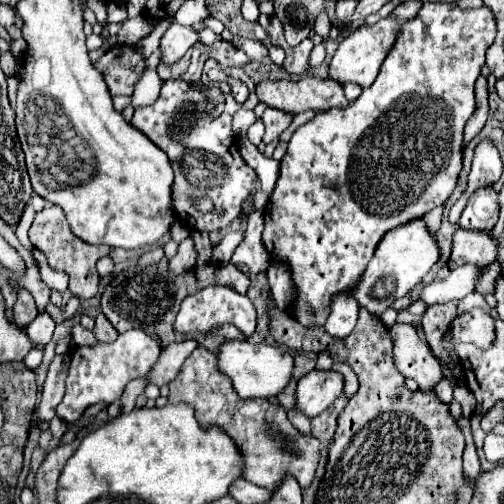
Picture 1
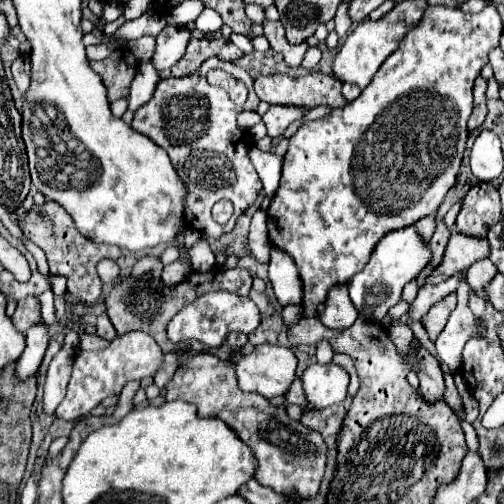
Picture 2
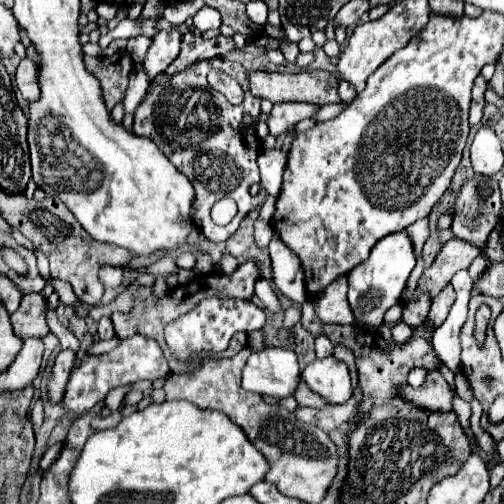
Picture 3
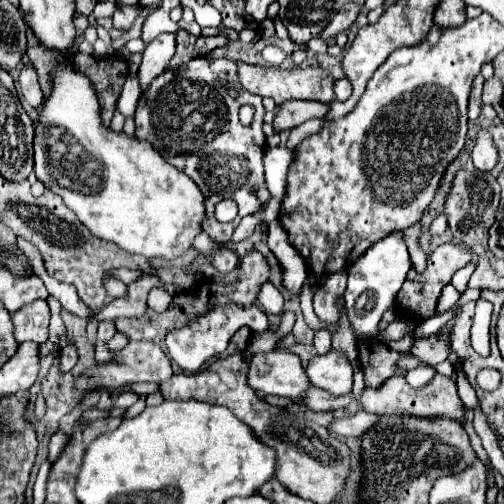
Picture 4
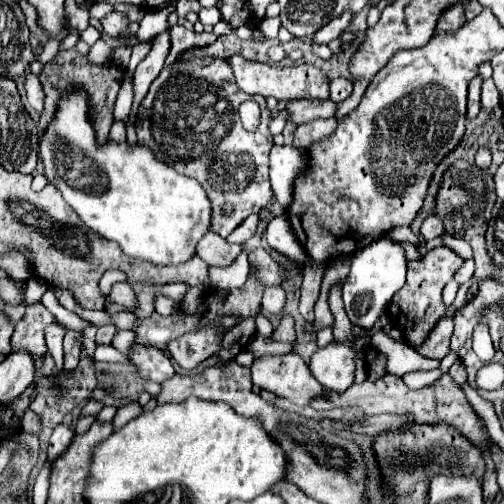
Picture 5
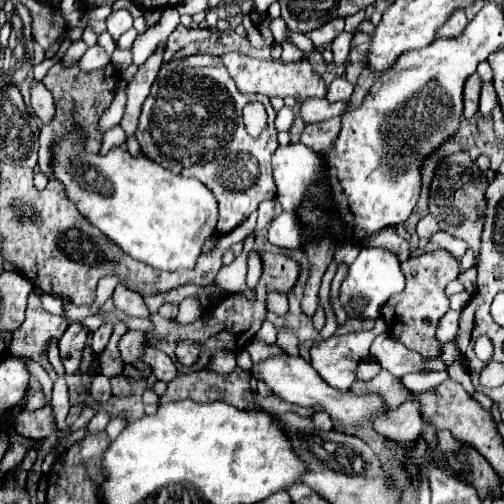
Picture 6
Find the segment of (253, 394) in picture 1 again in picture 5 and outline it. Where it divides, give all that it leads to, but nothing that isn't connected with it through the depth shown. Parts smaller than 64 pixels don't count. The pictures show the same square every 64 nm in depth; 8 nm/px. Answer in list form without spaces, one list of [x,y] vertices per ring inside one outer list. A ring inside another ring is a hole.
[[[296,352],[256,358],[250,370],[252,382],[258,388],[270,390],[298,406],[308,406],[324,392],[320,382],[312,376],[308,364]]]

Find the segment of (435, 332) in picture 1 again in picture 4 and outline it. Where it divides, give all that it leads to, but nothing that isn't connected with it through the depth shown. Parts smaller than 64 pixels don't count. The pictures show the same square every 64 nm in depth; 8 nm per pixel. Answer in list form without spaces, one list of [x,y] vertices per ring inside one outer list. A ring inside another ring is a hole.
[[[447,284],[440,295],[438,300],[436,312],[437,315],[445,313],[452,306],[454,306],[460,298],[460,293],[452,286],[452,284]]]

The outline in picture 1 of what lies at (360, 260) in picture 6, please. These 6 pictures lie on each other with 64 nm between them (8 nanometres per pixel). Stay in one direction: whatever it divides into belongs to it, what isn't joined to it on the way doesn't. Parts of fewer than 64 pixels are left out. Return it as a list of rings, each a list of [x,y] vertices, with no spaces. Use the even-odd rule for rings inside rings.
[[[412,220],[410,224],[404,224],[396,230],[390,230],[378,244],[366,272],[352,288],[352,296],[356,298],[360,308],[366,308],[372,316],[380,316],[386,308],[392,306],[396,298],[402,298],[406,292],[410,292],[434,266],[438,260],[440,250],[436,246],[436,240],[432,234],[428,234],[424,222]]]

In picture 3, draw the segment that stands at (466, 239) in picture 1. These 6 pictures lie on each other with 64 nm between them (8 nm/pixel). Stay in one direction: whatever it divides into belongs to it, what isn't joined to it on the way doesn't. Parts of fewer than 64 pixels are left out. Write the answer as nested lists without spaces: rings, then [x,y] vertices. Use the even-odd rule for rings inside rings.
[[[456,238],[448,240],[440,248],[432,266],[426,268],[424,274],[420,276],[422,282],[416,286],[416,290],[410,292],[408,288],[404,288],[402,304],[408,304],[408,302],[416,300],[420,294],[428,294],[430,298],[434,298],[452,280],[452,276],[458,270],[468,268],[476,256],[480,256],[480,250],[476,246],[472,246],[464,240],[456,240]]]

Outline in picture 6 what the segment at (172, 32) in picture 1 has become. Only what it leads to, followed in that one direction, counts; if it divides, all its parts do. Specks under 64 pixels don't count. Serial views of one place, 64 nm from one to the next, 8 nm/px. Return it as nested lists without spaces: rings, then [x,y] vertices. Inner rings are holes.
[[[164,42],[146,60],[146,64],[138,68],[134,80],[126,88],[128,100],[126,100],[126,110],[124,110],[124,116],[122,116],[122,122],[120,122],[122,130],[126,132],[126,138],[134,136],[134,132],[136,132],[140,108],[142,108],[142,104],[144,104],[148,92],[150,92],[150,86],[152,86],[152,82],[154,82],[154,78],[156,78],[156,74],[160,70],[160,66],[162,66],[162,50],[164,50]]]

